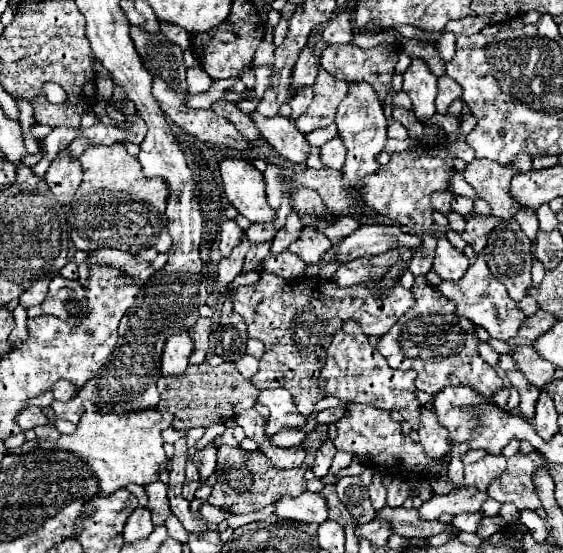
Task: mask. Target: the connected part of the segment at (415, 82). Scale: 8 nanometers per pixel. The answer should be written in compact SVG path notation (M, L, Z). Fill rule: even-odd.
M412 59L408 71L404 73L404 87L414 103L414 115L418 119L428 119L436 113L434 99L438 95L436 75L428 69L424 59Z

